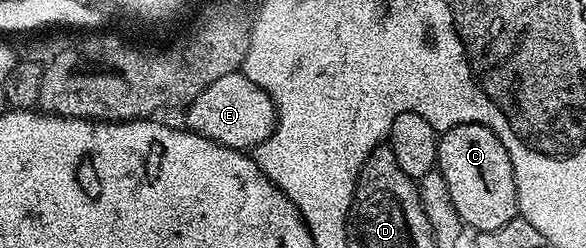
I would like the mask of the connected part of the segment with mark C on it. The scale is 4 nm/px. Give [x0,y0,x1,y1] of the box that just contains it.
[438,123,519,232]

